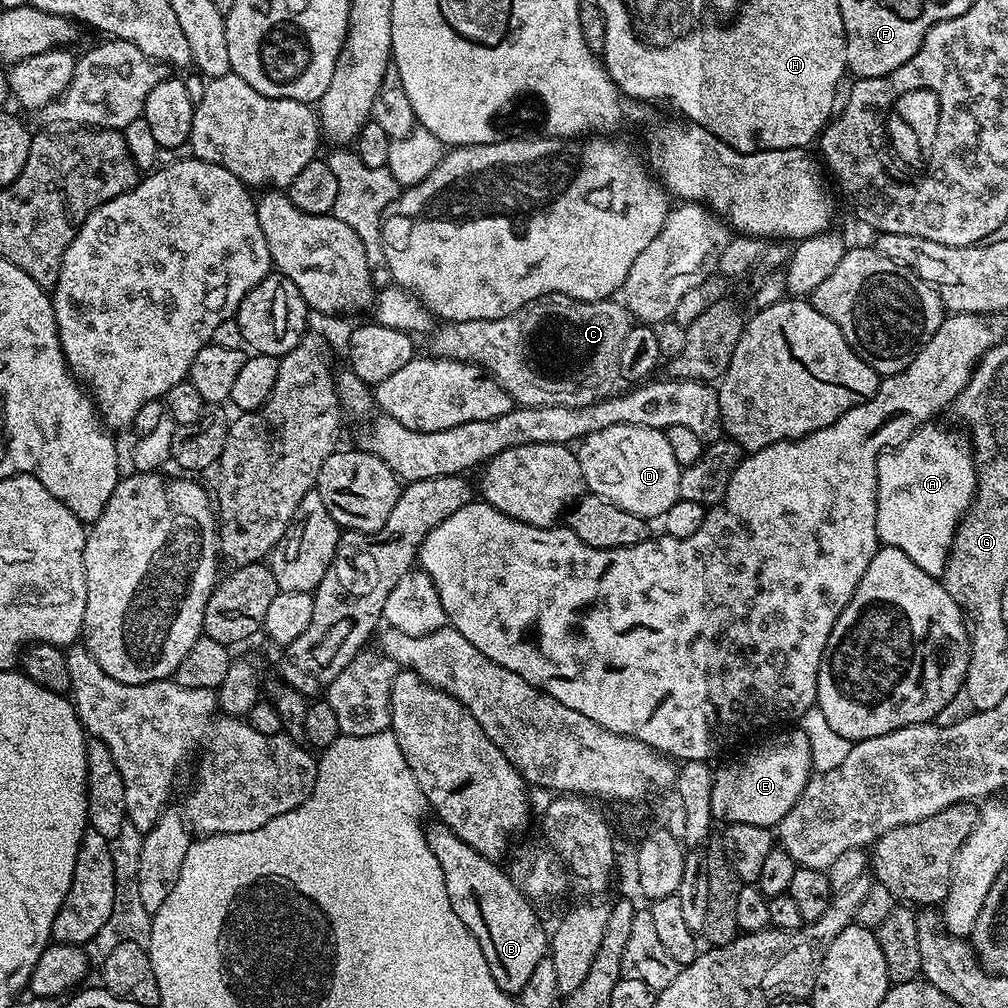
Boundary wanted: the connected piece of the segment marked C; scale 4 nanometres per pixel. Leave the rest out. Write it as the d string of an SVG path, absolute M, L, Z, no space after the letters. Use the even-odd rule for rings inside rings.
M551 292L549 296L539 296L514 314L497 320L471 320L458 322L449 320L433 327L427 337L427 351L441 360L457 360L463 364L475 364L492 379L497 380L512 395L517 405L526 408L538 406L590 406L605 400L617 391L621 383L618 354L622 350L622 338L630 334L634 318L619 299L575 300L566 294ZM548 339L548 360L540 360L536 353L536 343Z

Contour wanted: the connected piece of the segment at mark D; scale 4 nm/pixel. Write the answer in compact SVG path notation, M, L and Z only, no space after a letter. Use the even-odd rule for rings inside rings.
M629 424L606 426L606 430L598 430L579 441L578 455L585 489L622 510L630 510L630 514L660 518L680 499L682 469L661 429Z

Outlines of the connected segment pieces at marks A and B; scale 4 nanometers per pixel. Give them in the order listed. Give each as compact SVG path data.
M929 422L922 425L914 434L910 434L910 438L906 438L906 442L902 442L894 449L884 452L876 463L876 529L878 530L878 538L881 545L889 548L897 548L902 550L902 554L906 554L906 558L910 558L910 562L914 562L914 566L926 570L926 574L937 578L943 577L944 567L948 565L948 555L952 552L952 543L956 537L956 527L960 525L969 508L972 507L973 500L976 499L976 458L973 449L970 447L970 440L967 435L964 436L960 432L951 432L948 428L936 424L940 422Z
M439 822L429 823L426 828L428 845L442 866L442 878L446 878L446 894L454 914L474 934L482 954L486 954L486 966L494 974L494 982L506 993L519 994L530 979L530 974L538 962L542 962L550 952L550 936L544 932L544 924L536 917L533 901L524 894L524 889L516 884L500 869L495 860L487 860L474 846L466 846L458 834Z

